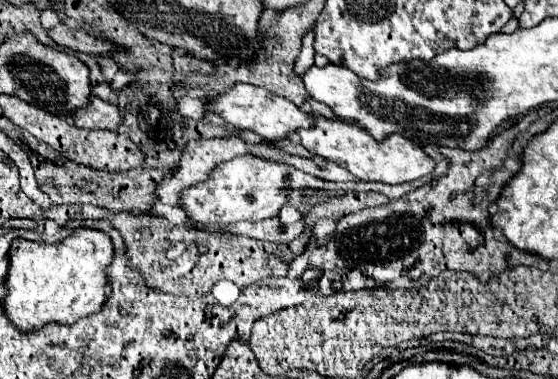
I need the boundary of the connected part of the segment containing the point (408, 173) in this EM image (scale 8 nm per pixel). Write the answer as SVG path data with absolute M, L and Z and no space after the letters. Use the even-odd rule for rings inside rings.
M314 115L314 127L306 131L296 131L296 135L312 155L330 159L340 167L348 169L354 177L366 181L382 181L396 185L424 177L434 169L434 161L422 151L422 147L414 147L408 137L388 135L382 143L378 143L368 131L362 131L362 127L358 127L356 123L328 121L322 115Z

